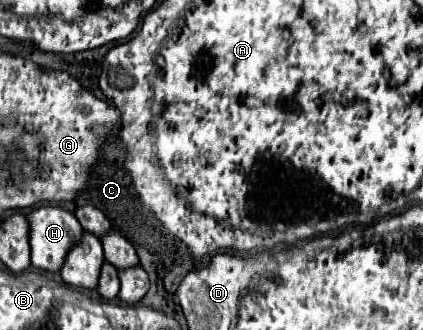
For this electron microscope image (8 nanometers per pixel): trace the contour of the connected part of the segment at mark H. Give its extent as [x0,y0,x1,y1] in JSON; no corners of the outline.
[30,205,84,273]

